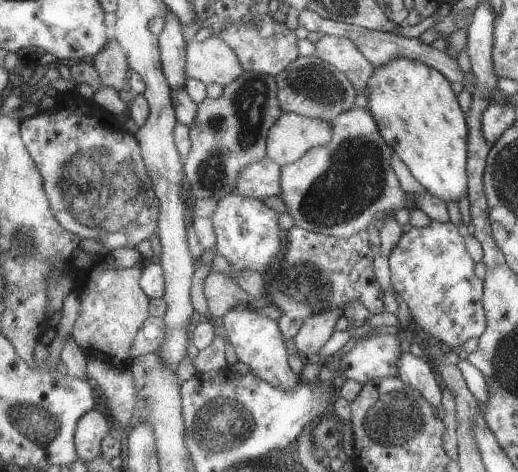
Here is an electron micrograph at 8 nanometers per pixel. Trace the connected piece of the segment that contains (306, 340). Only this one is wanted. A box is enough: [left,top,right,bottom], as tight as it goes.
[293,307,341,360]

